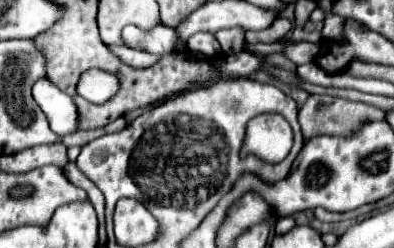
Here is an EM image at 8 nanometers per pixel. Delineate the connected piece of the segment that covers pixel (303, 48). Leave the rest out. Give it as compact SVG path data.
M301 42L286 47L285 56L299 66L313 61L319 50L319 44Z

